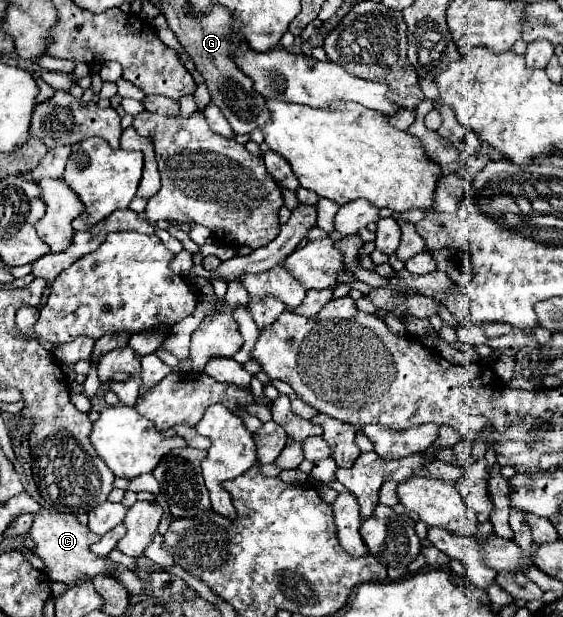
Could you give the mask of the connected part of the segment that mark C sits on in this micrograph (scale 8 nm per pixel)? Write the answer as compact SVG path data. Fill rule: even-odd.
M41 509L39 513L35 513L31 533L33 533L31 537L35 543L33 553L45 563L47 575L53 581L79 583L83 579L91 579L93 575L109 575L109 565L105 563L105 559L97 557L89 551L89 545L95 543L93 541L95 533L89 531L87 525L81 525L75 515Z

